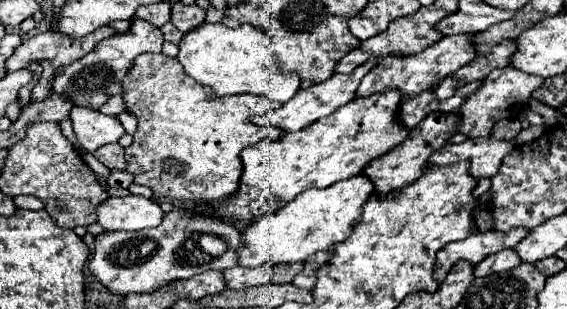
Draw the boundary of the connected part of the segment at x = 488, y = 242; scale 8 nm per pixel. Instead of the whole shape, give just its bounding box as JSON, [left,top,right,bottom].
[436,227,530,281]

